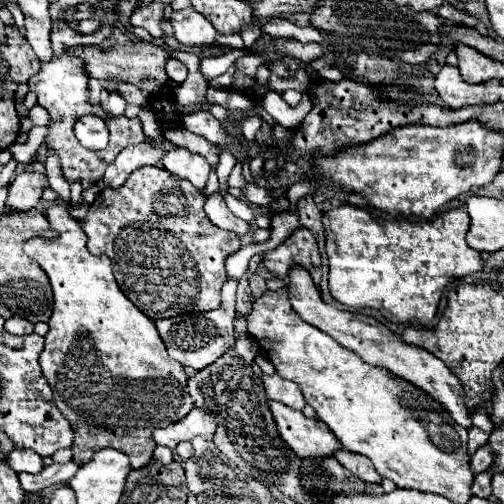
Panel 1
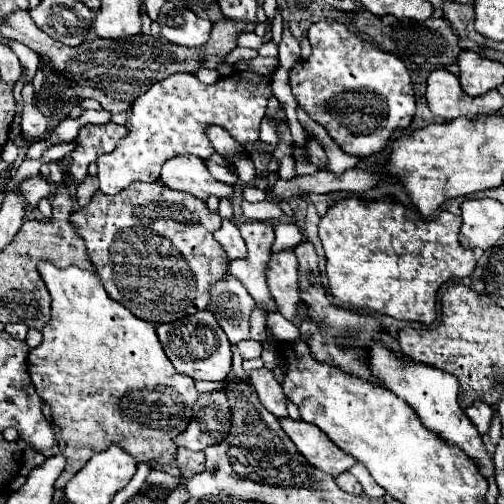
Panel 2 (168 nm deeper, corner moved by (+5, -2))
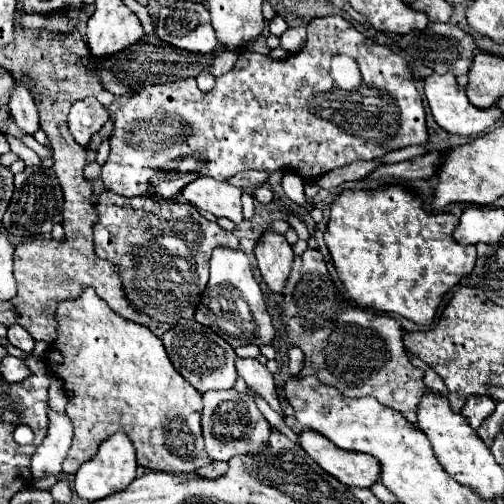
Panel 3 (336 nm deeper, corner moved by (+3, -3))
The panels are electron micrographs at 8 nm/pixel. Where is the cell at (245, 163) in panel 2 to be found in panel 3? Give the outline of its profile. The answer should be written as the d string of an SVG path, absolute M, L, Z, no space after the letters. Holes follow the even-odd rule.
M200 177L188 183L182 189L182 197L196 205L200 211L208 211L216 217L228 217L234 223L240 223L242 217L242 189L226 183L216 181L212 177Z

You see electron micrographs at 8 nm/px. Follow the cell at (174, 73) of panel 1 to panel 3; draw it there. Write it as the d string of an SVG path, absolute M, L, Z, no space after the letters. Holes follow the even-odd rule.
M274 15L274 17L268 21L268 29L270 29L270 35L280 37L280 35L282 35L282 33L288 29L288 25L286 25L286 21L284 21L282 17Z

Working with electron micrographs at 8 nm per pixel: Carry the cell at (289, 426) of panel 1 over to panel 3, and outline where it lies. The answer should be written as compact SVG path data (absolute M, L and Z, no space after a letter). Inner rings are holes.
M312 429L298 433L298 443L326 473L348 487L370 487L378 481L380 465L372 455L338 449Z

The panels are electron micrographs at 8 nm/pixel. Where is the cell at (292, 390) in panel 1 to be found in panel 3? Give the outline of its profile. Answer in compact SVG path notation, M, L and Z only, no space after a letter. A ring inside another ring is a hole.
M238 357L236 359L236 369L238 369L238 375L246 381L248 387L252 387L256 393L260 393L274 411L284 415L282 407L280 407L280 401L278 401L278 395L276 395L274 377L266 369L266 365L262 365L258 359L240 359Z

